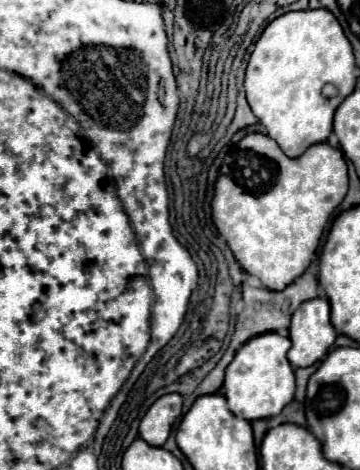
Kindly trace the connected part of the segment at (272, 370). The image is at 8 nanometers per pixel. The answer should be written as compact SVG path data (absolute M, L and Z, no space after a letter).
M263 333L249 339L235 355L235 359L225 369L223 395L235 417L257 421L277 417L285 405L293 401L295 393L295 375L293 367L287 361L287 351L291 341L279 333Z

